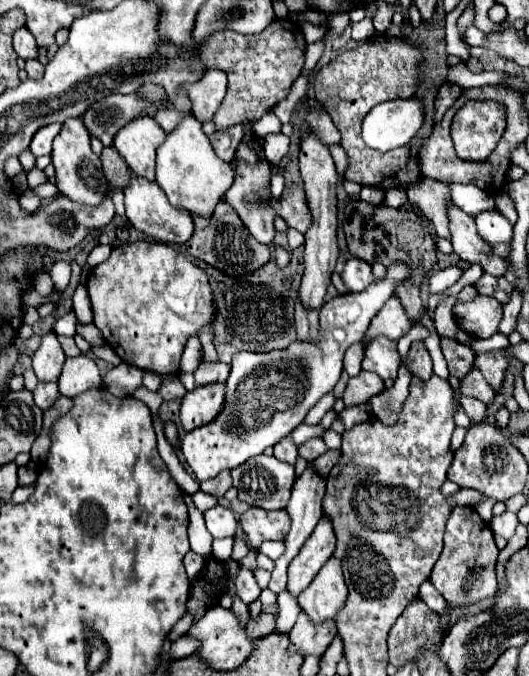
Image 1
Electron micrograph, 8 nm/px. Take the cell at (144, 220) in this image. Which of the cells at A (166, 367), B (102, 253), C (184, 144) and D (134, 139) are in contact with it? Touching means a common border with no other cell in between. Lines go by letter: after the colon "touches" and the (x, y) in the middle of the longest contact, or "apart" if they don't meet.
A: touches (164, 243)
B: apart
C: touches (168, 199)
D: touches (142, 178)

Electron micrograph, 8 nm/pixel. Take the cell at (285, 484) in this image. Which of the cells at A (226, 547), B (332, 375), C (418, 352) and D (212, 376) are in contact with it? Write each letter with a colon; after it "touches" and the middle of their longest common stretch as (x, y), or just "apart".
A: apart
B: touches (246, 461)
C: apart
D: apart

